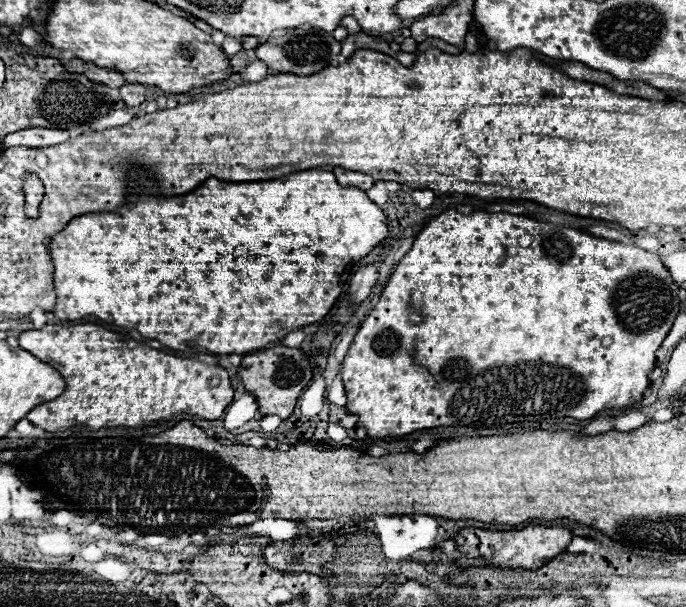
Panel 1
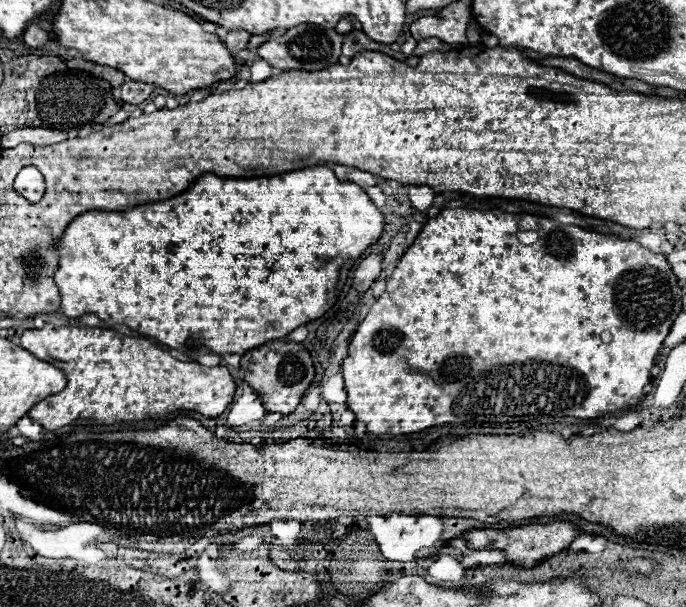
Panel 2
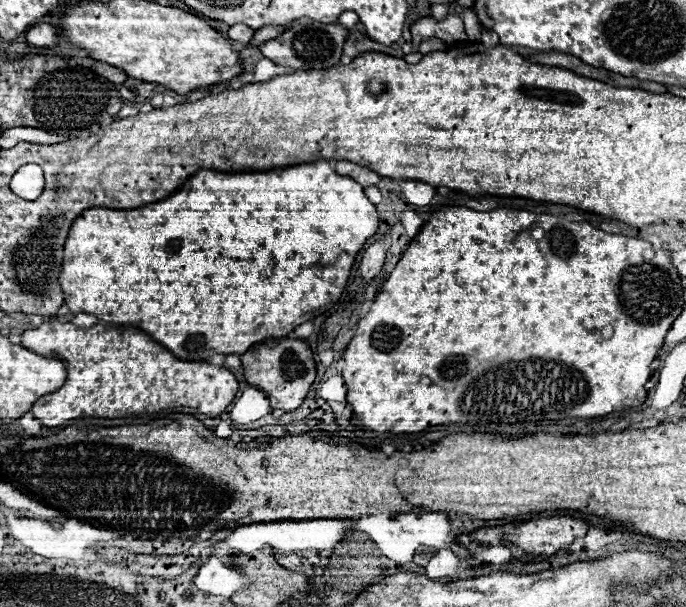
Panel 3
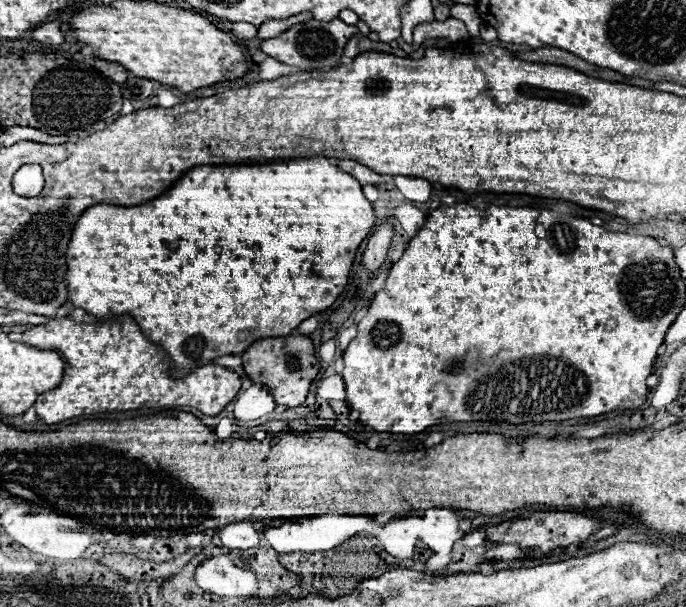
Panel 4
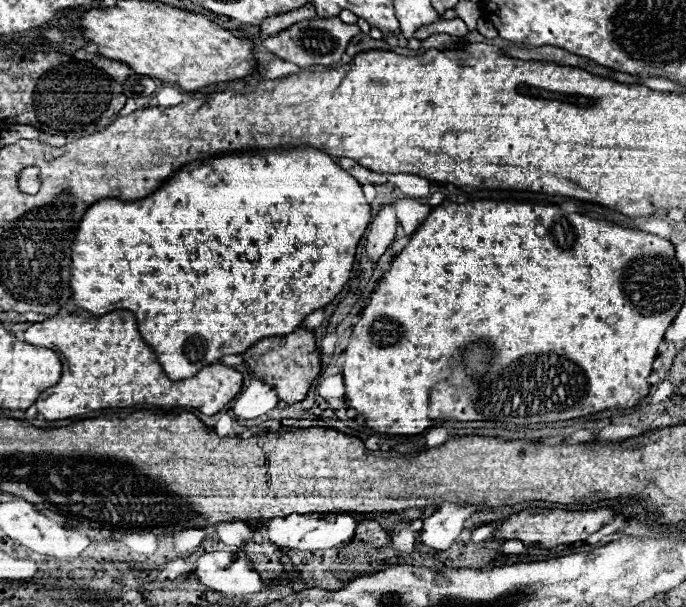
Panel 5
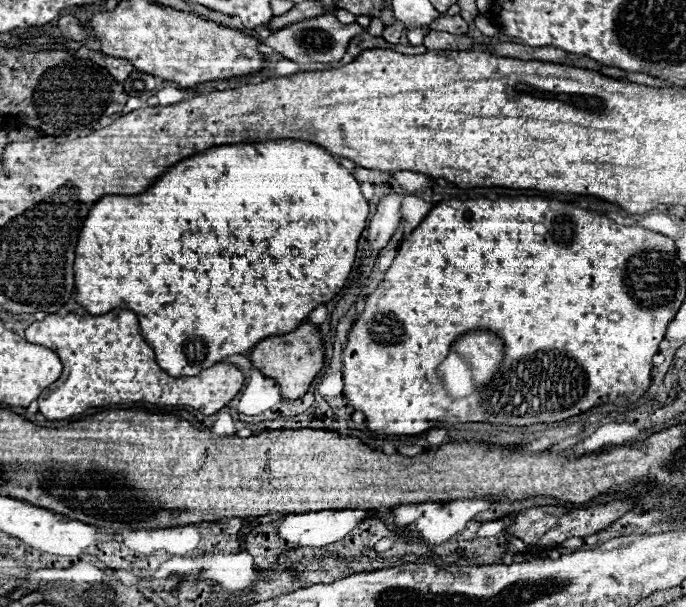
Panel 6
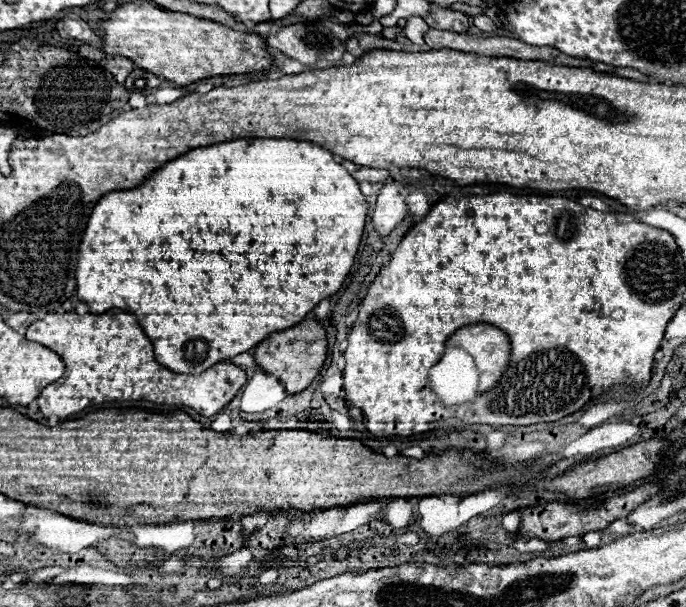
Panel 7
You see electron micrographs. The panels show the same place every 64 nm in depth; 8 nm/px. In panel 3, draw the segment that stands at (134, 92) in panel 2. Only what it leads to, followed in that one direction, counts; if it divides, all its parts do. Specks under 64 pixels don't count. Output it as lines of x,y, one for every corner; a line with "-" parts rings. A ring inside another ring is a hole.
128,78
122,86
120,86
120,96
128,102
144,102
152,96
156,84
152,82
142,82
136,78

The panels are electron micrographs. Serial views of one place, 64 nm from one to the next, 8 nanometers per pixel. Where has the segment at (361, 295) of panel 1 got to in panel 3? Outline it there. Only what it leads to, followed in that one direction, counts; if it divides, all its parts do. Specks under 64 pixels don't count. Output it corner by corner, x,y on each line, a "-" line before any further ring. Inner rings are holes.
388,236
370,242
370,246
366,248
366,252
362,256
362,262
360,262
360,276
364,280
376,278
378,272
382,270
384,260
386,260
386,250
388,250
386,248
386,240
388,240

